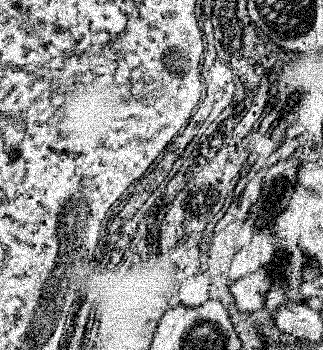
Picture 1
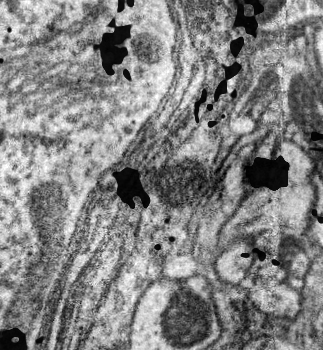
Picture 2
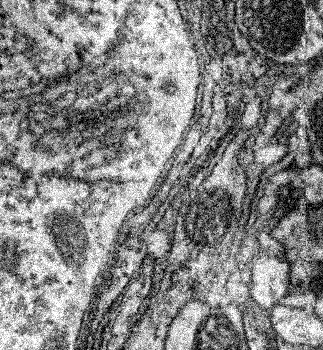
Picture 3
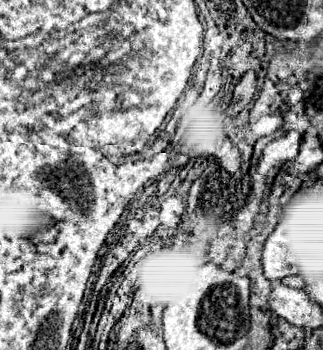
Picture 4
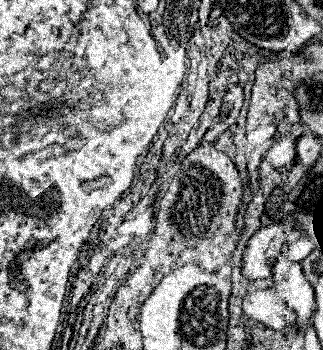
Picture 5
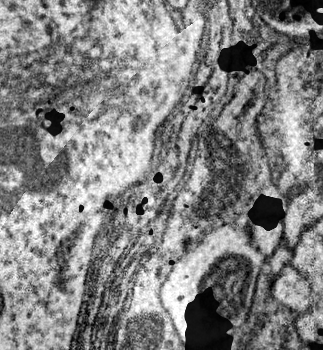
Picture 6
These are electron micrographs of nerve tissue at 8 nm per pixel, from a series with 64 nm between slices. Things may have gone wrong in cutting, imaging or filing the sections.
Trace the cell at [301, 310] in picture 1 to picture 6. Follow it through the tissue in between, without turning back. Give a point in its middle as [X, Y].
[292, 290]

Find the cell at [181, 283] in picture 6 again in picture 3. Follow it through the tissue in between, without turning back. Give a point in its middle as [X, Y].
[206, 349]

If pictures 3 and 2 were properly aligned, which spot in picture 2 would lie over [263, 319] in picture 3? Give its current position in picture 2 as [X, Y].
[233, 287]

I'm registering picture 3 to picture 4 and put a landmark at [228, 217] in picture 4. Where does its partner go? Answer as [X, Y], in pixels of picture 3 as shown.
[216, 241]

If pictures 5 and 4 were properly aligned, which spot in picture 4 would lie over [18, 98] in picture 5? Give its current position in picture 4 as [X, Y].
[55, 51]

